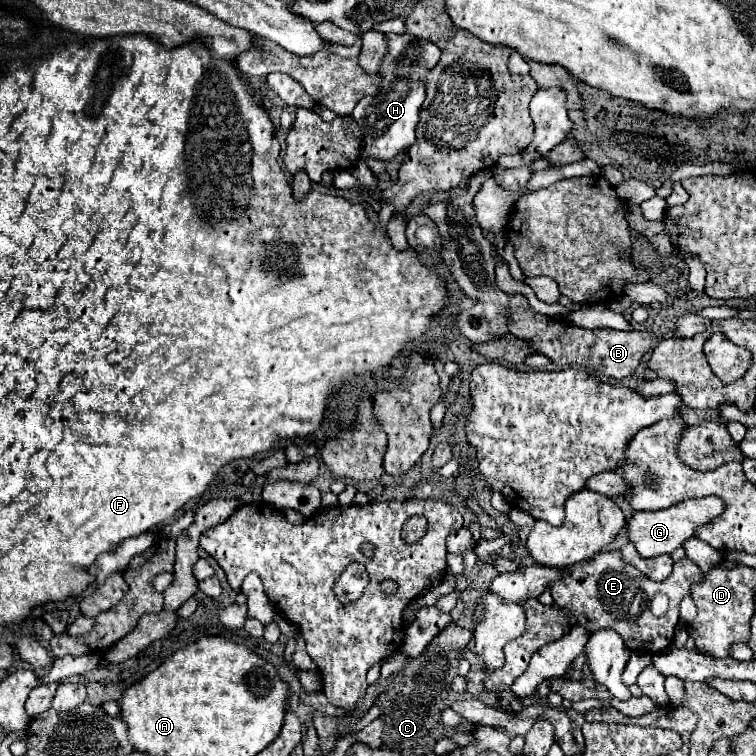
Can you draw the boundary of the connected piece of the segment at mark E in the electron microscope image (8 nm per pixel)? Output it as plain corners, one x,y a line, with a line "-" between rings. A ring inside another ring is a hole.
610,550
600,552
596,558
584,564
562,568
562,578
552,582
550,590
556,606
570,610
576,616
576,622
590,634
598,628
612,628
624,638
624,644
630,650
656,654
672,646
680,602
686,594
690,594
692,584
700,580
704,580
704,572
690,558
678,560
674,564
674,572
664,582
654,582
634,566
626,564
618,550
-
658,592
666,594
670,600
668,612
660,618
650,612
650,602

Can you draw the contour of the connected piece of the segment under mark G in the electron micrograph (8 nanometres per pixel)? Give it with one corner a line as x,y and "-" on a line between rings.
716,496
684,500
680,504
674,504
672,508
666,508
666,510
636,512
628,520
628,536
630,536
630,542
636,546
636,550
640,552
642,558
672,554
676,548
680,548
686,540
690,540
696,534
698,526
710,524
722,512
724,512
724,500
718,500

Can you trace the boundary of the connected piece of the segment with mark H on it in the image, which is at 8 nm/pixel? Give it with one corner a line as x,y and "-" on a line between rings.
384,34
388,36
388,56
380,64
378,74
384,76
380,92
374,96
364,96
360,104
352,110
352,118
358,122
360,132
364,134
364,154
376,160
392,160
396,154
402,154
416,142
414,130
418,124
420,106
426,98
426,76
440,60
440,48
426,38
410,34

